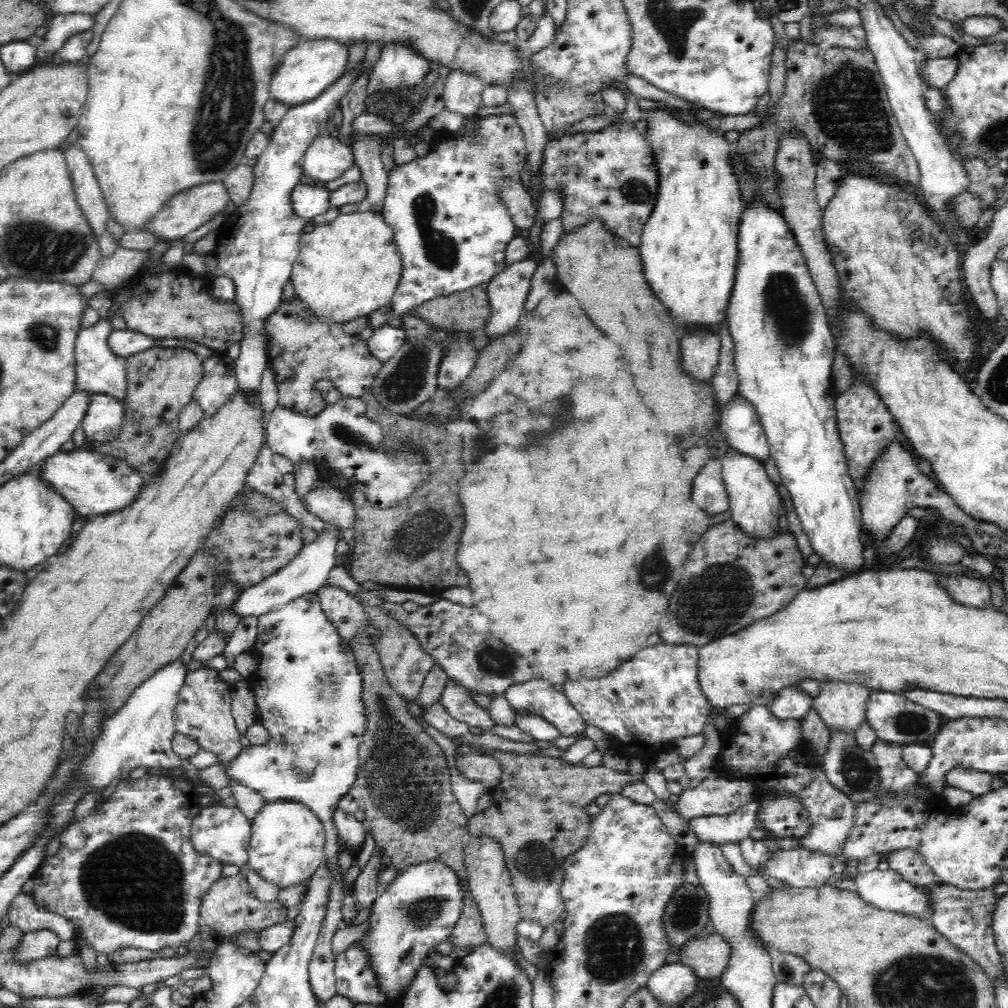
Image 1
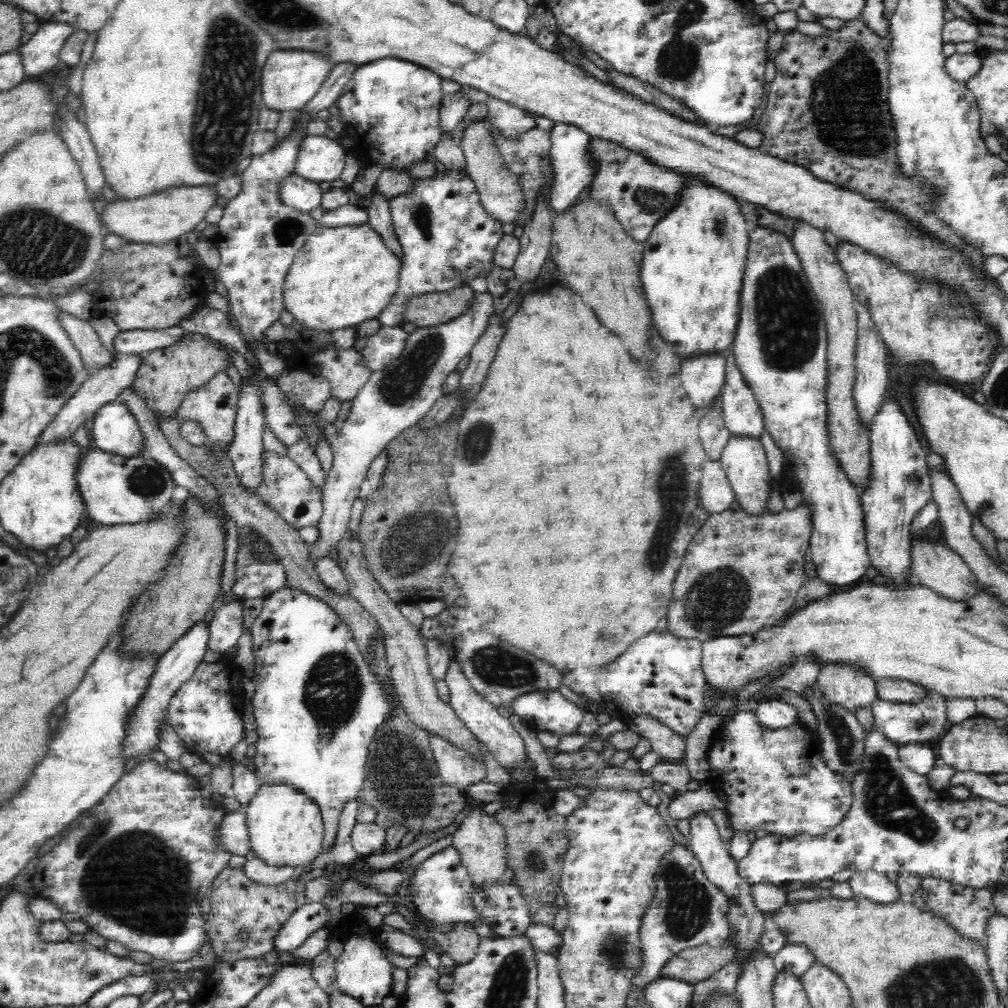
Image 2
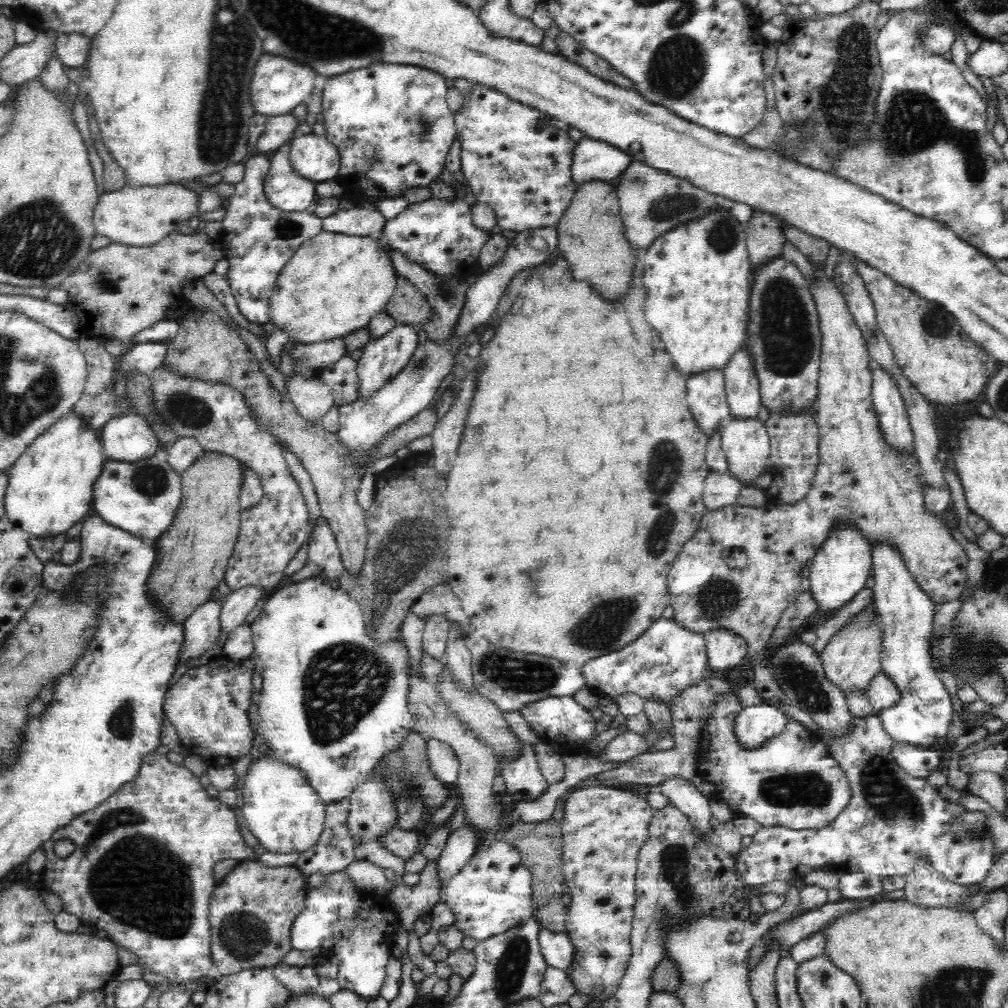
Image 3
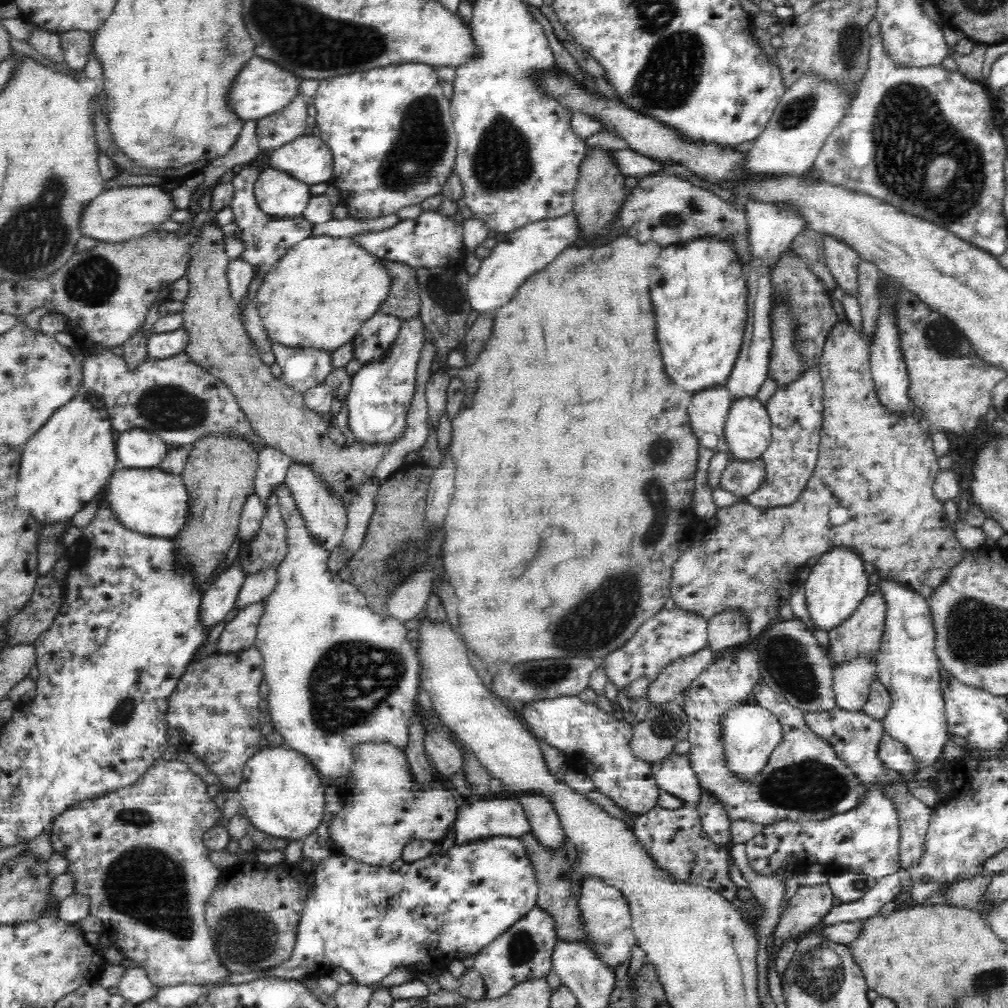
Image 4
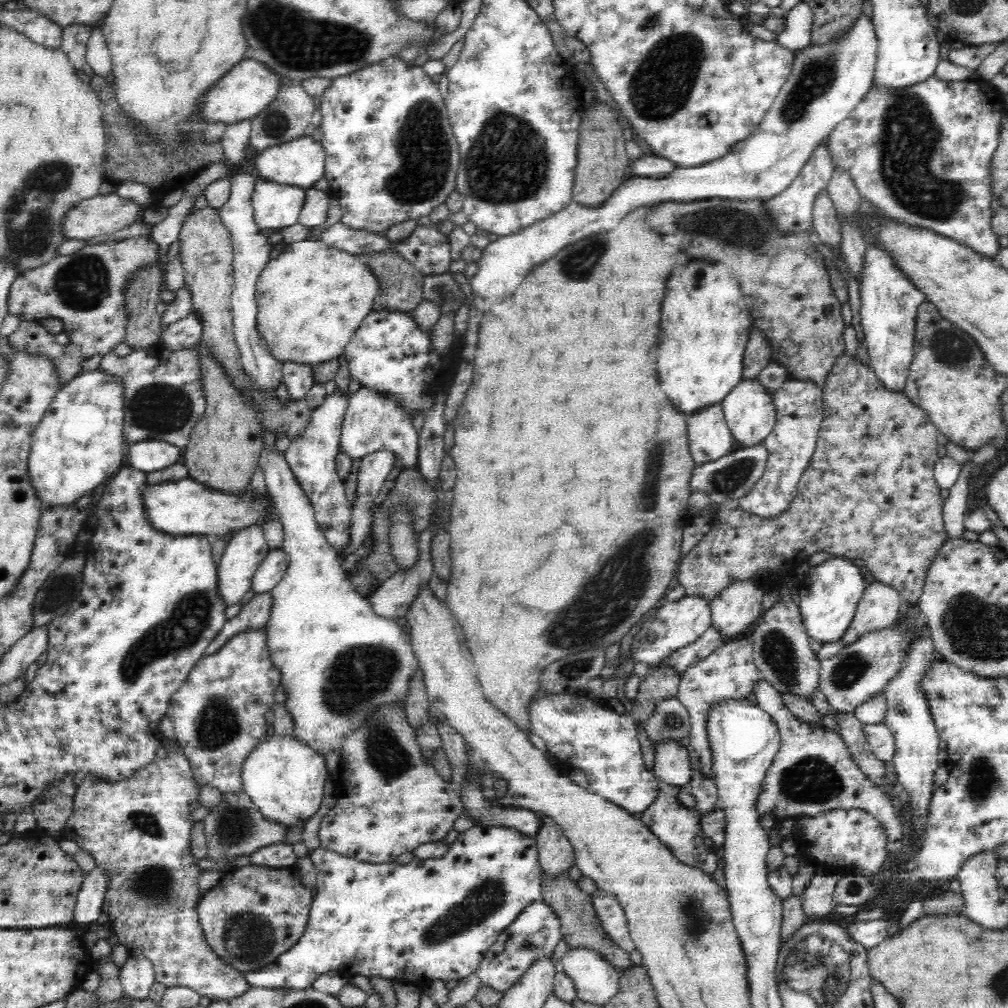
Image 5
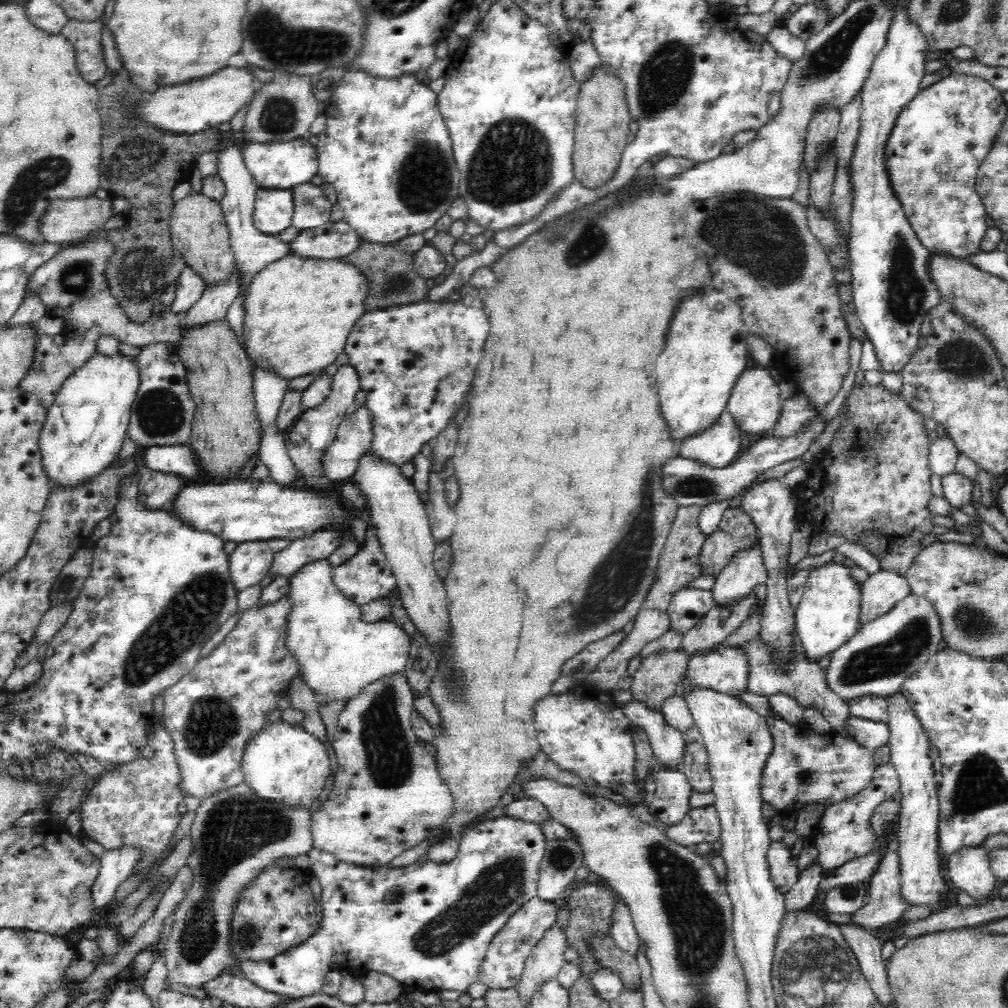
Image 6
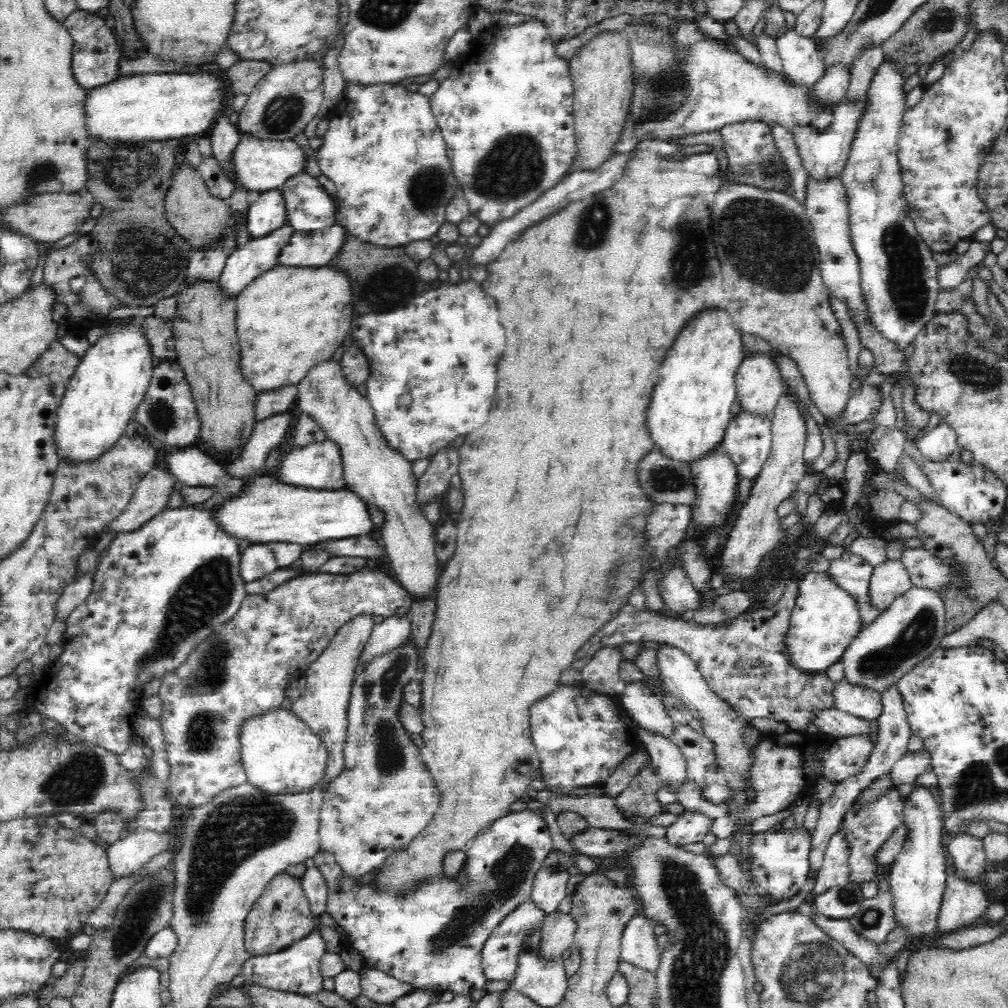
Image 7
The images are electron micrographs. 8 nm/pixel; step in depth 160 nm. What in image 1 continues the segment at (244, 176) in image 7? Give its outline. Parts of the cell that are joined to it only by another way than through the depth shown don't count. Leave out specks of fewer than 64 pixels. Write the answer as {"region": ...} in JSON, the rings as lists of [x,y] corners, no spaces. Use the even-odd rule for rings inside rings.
{"region":[[[335,134],[316,137],[306,149],[301,162],[304,179],[309,182],[330,182],[340,178],[355,164],[350,146],[339,141]]]}

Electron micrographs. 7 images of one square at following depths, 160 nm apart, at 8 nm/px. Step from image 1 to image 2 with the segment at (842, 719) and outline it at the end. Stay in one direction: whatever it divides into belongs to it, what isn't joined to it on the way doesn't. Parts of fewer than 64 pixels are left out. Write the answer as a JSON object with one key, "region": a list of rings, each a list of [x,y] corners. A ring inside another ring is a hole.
{"region":[[[848,664],[822,665],[816,681],[828,701],[842,705],[854,716],[858,709],[870,709],[878,694],[876,680]]]}

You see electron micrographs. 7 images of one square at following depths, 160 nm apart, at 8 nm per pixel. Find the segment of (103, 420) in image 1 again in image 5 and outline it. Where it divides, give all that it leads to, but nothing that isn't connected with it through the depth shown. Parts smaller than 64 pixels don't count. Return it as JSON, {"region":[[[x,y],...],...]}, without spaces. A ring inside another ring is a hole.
{"region":[[[144,440],[126,445],[124,465],[145,473],[172,466],[182,449],[158,440]]]}

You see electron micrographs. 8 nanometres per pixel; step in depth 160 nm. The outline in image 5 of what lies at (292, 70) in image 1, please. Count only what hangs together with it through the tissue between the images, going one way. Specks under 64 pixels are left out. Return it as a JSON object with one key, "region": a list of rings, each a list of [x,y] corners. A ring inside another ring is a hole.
{"region":[[[256,59],[241,60],[205,92],[199,116],[208,123],[224,122],[228,125],[253,119],[276,100],[276,95],[283,86],[280,79],[279,75]]]}

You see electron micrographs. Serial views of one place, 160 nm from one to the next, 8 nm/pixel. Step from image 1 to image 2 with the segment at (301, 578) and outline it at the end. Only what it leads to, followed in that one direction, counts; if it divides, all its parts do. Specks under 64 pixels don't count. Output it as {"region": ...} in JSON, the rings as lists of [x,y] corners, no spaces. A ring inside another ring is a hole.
{"region":[[[488,291],[476,295],[475,298],[476,302],[474,302],[472,308],[456,320],[437,324],[436,326],[418,327],[413,334],[409,334],[400,356],[395,358],[390,365],[374,371],[370,379],[366,381],[366,384],[352,399],[351,413],[348,414],[348,418],[339,428],[340,438],[334,442],[334,448],[332,449],[332,468],[327,481],[323,484],[323,513],[316,526],[319,536],[317,540],[309,545],[308,550],[308,557],[310,557],[312,567],[315,568],[320,559],[330,557],[332,547],[335,547],[343,539],[343,536],[348,533],[347,528],[350,522],[352,503],[356,499],[362,480],[364,480],[367,473],[371,472],[374,458],[382,452],[382,449],[386,449],[394,436],[402,432],[404,428],[414,426],[421,418],[426,416],[437,398],[442,396],[442,387],[447,377],[457,370],[458,363],[474,348],[476,342],[484,333],[489,315],[493,312],[493,298]]]}

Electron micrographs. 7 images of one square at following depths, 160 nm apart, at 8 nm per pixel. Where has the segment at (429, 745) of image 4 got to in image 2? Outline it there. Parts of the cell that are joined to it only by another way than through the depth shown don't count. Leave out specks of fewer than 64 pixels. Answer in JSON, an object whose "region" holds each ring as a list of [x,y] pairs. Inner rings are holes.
{"region":[[[428,732],[435,761],[444,783],[458,790],[487,781],[486,764],[480,763],[472,754],[456,748],[446,738]]]}

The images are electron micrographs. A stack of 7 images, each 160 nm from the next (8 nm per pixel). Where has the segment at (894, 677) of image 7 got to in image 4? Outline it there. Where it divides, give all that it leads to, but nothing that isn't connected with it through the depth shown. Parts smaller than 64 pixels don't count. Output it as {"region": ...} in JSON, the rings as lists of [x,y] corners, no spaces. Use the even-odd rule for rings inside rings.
{"region":[[[854,659],[833,667],[837,706],[845,711],[862,711],[868,700],[870,682],[876,678],[874,659]]]}

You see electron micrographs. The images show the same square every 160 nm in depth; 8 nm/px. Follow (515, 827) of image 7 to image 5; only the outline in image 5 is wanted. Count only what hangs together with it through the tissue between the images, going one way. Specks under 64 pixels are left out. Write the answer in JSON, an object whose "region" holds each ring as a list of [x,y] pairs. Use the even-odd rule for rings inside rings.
{"region":[[[474,826],[460,834],[454,843],[449,845],[449,850],[441,857],[436,859],[419,860],[414,858],[409,864],[395,862],[371,864],[356,861],[354,858],[344,857],[332,850],[316,849],[310,853],[310,858],[318,870],[316,879],[316,895],[312,900],[308,914],[307,926],[304,933],[300,936],[298,942],[289,948],[284,954],[276,957],[272,964],[267,964],[264,968],[256,969],[245,973],[245,979],[249,986],[262,988],[288,988],[295,991],[304,991],[304,988],[311,986],[312,982],[326,972],[336,971],[346,978],[346,974],[355,976],[376,976],[388,978],[392,981],[408,981],[419,985],[426,985],[432,980],[443,980],[445,983],[449,980],[462,980],[475,972],[480,962],[482,962],[486,951],[498,940],[500,934],[520,915],[532,901],[538,901],[541,898],[541,874],[543,871],[539,866],[539,857],[537,854],[537,845],[534,837],[525,836],[519,830],[509,828],[499,828],[499,826],[490,826],[482,828]]]}

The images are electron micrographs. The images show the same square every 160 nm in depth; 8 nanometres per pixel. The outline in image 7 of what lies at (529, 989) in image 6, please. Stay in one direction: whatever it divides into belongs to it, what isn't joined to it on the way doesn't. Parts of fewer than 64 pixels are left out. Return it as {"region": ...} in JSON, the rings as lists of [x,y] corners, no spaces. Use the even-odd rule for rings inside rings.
{"region":[[[550,913],[541,927],[539,954],[544,960],[559,960],[562,952],[572,948],[576,924],[568,913]]]}

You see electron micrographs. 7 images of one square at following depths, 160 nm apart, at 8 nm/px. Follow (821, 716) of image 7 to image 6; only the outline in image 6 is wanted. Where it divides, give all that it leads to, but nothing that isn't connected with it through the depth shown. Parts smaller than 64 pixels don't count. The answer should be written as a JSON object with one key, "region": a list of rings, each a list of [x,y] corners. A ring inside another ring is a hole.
{"region":[[[853,717],[847,722],[845,729],[858,744],[872,753],[889,744],[889,728],[885,720],[874,722]]]}

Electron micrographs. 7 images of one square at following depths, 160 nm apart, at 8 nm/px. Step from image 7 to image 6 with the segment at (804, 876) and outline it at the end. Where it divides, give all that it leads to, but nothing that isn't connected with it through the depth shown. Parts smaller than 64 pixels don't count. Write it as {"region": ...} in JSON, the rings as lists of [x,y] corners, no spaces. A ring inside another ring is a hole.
{"region":[[[774,842],[770,845],[767,860],[774,886],[782,895],[786,894],[799,877],[797,860],[792,860],[791,852],[783,842]]]}

